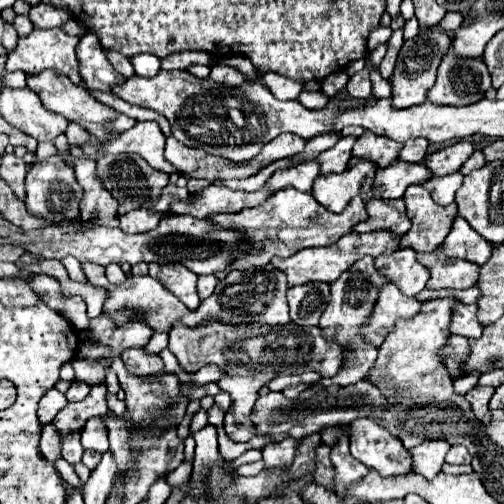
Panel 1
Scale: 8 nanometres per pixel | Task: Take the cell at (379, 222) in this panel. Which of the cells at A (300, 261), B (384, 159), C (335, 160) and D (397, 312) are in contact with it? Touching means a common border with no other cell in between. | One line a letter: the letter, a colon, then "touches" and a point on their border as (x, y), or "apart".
A: touches (378, 229)
B: apart
C: apart
D: apart

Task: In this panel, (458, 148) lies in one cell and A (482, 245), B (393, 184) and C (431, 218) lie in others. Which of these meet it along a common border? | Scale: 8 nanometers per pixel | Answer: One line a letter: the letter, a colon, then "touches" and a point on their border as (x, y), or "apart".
A: apart
B: touches (428, 167)
C: apart

